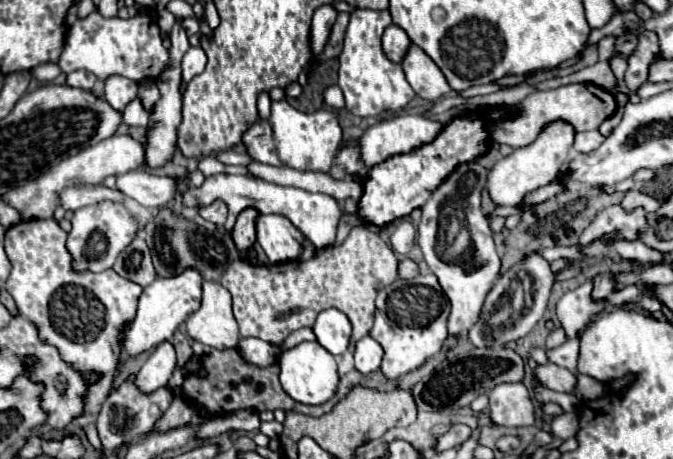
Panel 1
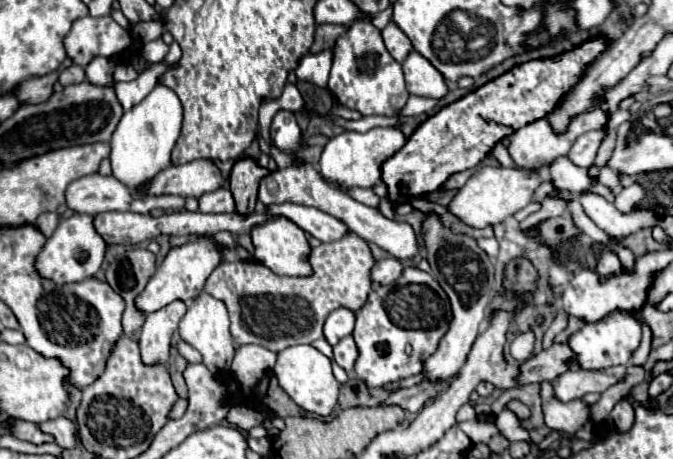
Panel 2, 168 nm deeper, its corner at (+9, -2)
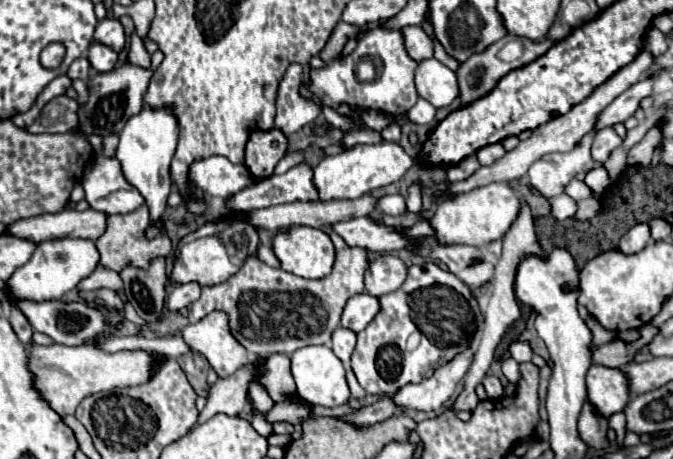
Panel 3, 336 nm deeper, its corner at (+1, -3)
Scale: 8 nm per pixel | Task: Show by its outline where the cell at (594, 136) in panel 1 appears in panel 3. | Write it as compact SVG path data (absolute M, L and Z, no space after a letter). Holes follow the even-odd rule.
M603 127L597 131L595 135L595 141L593 141L593 147L591 147L591 155L593 155L593 161L603 165L609 157L609 153L621 145L621 137L613 131L613 127Z

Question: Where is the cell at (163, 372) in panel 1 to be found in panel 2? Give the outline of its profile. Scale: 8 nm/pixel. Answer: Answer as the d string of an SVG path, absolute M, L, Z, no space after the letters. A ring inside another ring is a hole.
M171 302L147 316L139 336L139 348L145 364L165 364L169 360L171 334L177 330L185 310L185 302Z

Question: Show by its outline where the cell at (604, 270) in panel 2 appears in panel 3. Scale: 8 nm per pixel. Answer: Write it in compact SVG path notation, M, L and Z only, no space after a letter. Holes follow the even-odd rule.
M645 223L635 225L633 229L629 229L629 231L621 237L621 241L619 241L619 251L621 251L623 255L635 255L635 253L639 253L641 249L645 249L645 245L647 245L649 239L651 239L649 227L647 227Z

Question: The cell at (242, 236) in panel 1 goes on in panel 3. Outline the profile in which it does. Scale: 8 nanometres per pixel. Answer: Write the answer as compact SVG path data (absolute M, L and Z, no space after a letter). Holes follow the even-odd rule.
M273 129L273 131L255 131L249 137L247 151L245 151L245 165L255 181L263 181L273 175L275 165L287 151L287 137Z

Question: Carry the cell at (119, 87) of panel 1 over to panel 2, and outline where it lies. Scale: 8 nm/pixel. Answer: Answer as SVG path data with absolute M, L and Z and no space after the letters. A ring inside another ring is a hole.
M93 58L93 62L89 62L89 66L85 68L85 74L87 74L89 82L107 86L113 82L113 78L111 78L113 70L115 70L115 64L109 58Z

